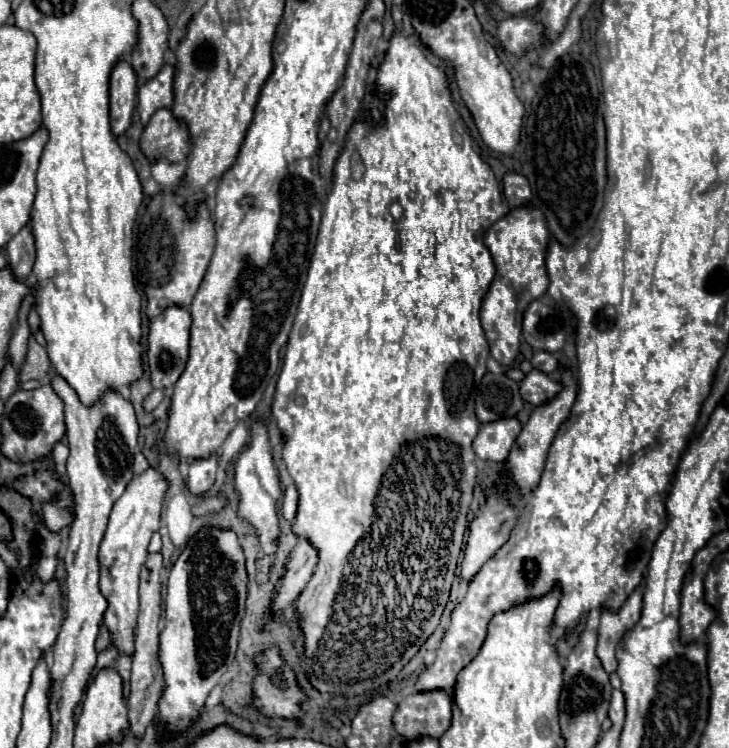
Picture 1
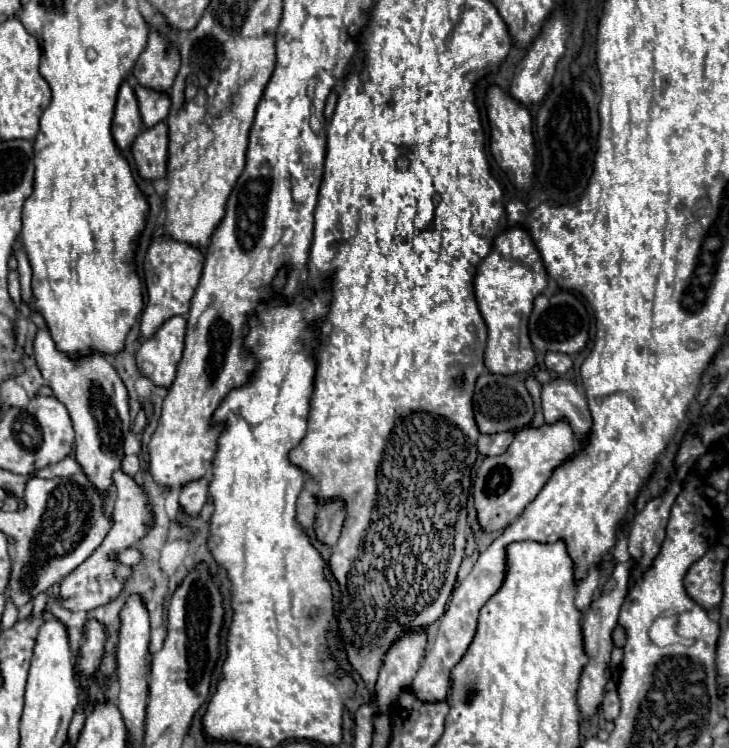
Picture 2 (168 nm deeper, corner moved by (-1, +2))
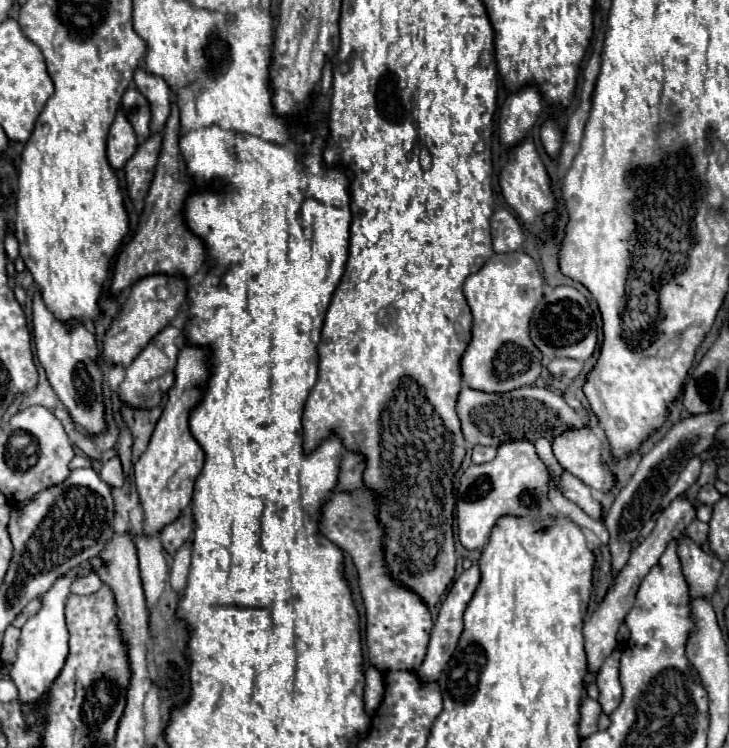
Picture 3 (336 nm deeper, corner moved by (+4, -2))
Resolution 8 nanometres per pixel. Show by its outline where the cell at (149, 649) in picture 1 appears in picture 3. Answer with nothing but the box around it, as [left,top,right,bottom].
[70,572,102,594]

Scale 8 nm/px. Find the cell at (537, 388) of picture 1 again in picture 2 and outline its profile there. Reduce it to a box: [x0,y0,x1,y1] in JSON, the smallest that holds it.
[541,378,593,448]

